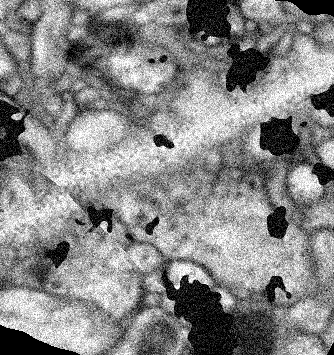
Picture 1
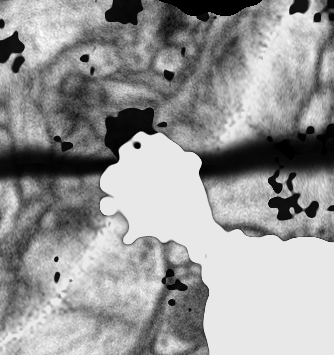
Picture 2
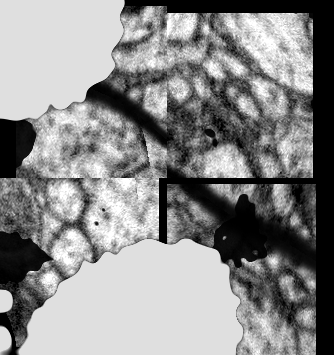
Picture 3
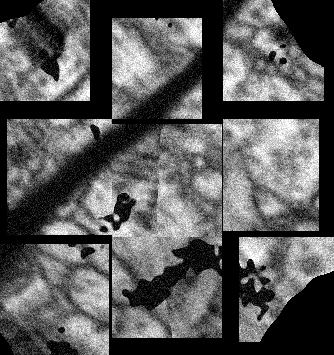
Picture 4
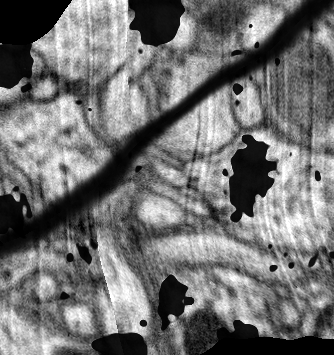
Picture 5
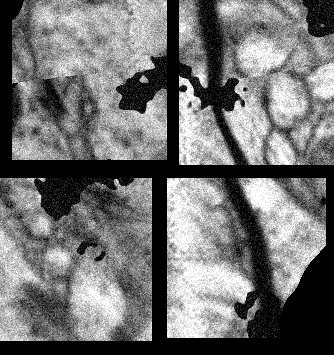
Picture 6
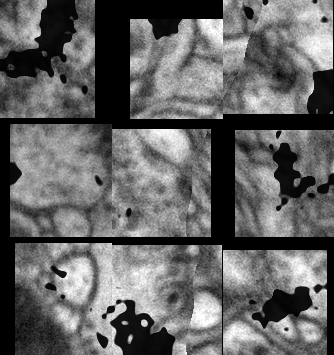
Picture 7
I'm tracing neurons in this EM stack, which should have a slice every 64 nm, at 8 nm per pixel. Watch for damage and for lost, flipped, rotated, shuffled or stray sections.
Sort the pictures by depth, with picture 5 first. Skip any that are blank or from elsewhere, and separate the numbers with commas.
5, 6, 4, 3, 2, 7, 1

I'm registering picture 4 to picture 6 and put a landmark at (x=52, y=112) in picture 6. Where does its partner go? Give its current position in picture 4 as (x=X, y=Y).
(x=280, y=29)

